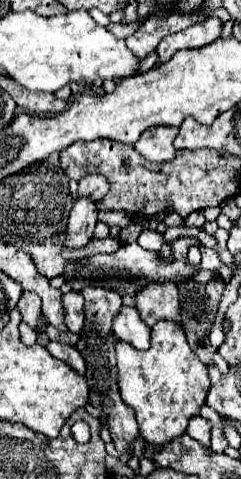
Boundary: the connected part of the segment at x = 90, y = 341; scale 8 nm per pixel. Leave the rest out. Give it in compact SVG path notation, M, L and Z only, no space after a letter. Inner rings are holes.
M85 287L83 291L85 297L85 325L83 325L83 335L77 343L77 349L81 351L85 363L87 363L87 381L91 381L91 395L89 403L101 411L99 421L111 431L113 443L121 453L129 453L133 449L133 443L139 437L137 431L137 421L135 413L131 407L127 407L119 395L117 389L117 361L115 361L115 343L117 337L111 329L111 319L115 311L121 307L121 295L111 289L101 289L101 287Z

